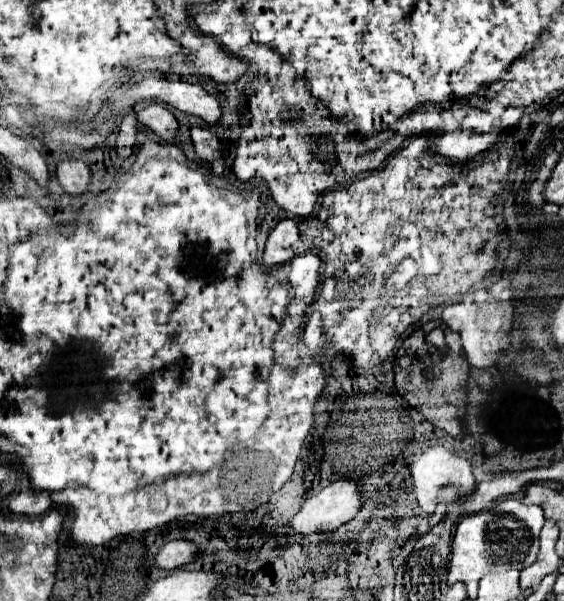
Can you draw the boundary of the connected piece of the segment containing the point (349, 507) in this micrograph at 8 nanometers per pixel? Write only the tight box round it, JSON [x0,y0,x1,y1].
[291,481,363,535]

